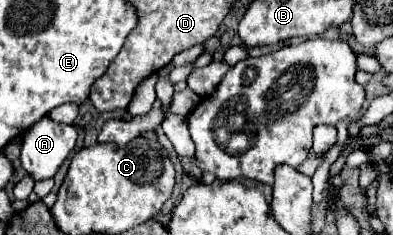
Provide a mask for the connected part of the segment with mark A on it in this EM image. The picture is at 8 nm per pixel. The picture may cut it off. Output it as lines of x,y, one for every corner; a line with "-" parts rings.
42,117
42,121
36,121
22,137
22,167
38,181
54,177
74,149
78,133
72,125

